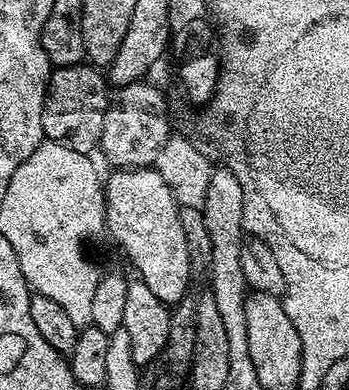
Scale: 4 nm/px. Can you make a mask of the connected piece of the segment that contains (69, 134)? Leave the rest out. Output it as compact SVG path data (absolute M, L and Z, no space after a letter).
M94 65L61 66L51 71L47 99L43 109L43 137L46 141L65 144L73 152L91 154L101 140L109 99L109 82Z

